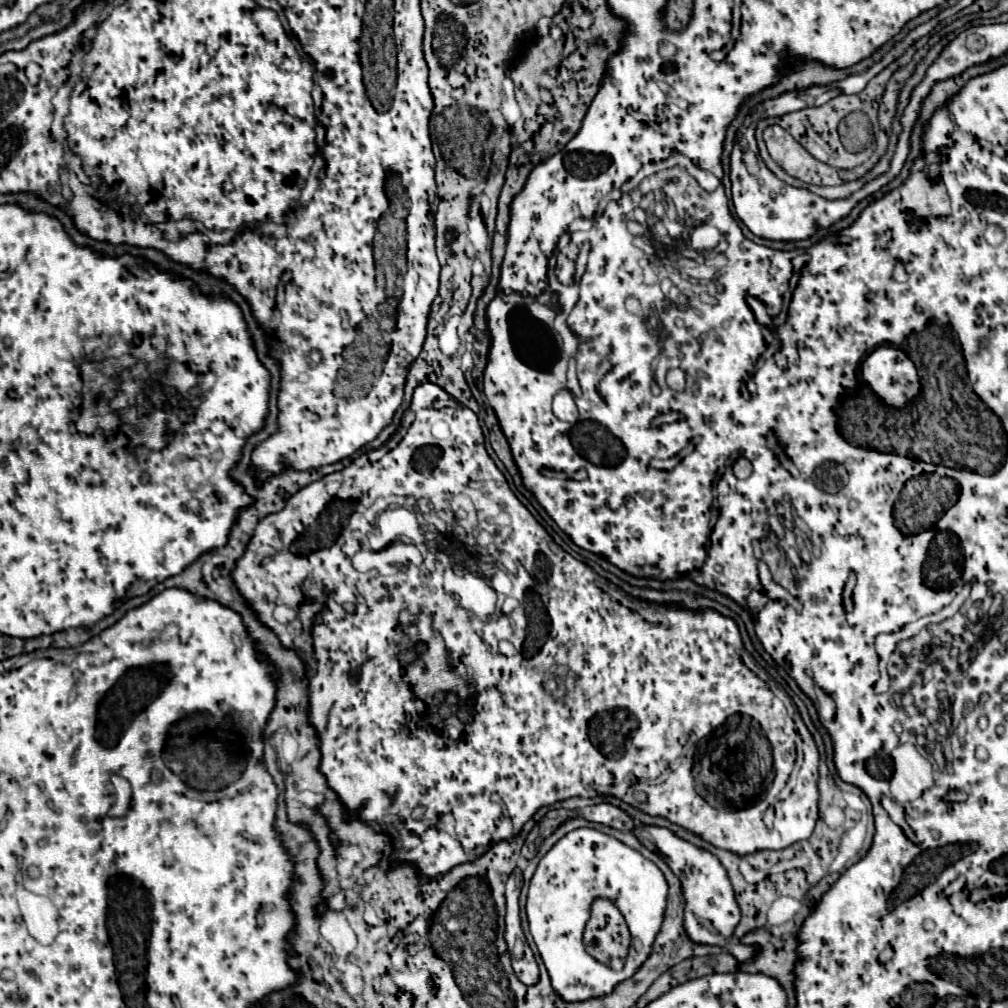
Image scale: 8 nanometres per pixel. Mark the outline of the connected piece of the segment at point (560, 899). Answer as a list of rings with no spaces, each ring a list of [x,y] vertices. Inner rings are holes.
[[[578,828],[568,832],[562,840],[558,840],[552,850],[540,860],[532,880],[530,880],[530,890],[528,890],[528,922],[530,922],[530,932],[532,938],[538,946],[538,952],[544,960],[544,966],[548,968],[550,982],[554,992],[564,1000],[564,1002],[584,1002],[590,998],[600,998],[610,994],[620,982],[628,980],[640,966],[646,962],[652,954],[652,944],[660,932],[660,926],[664,922],[664,910],[666,910],[666,896],[668,896],[668,882],[660,868],[644,858],[640,852],[634,848],[626,846],[624,842],[616,840],[614,836],[602,834],[594,828]],[[594,898],[610,898],[620,912],[626,918],[626,924],[632,934],[630,942],[630,952],[624,962],[622,970],[612,970],[594,960],[590,954],[586,954],[584,944],[582,944],[582,932],[584,926],[590,918],[590,904]]]

